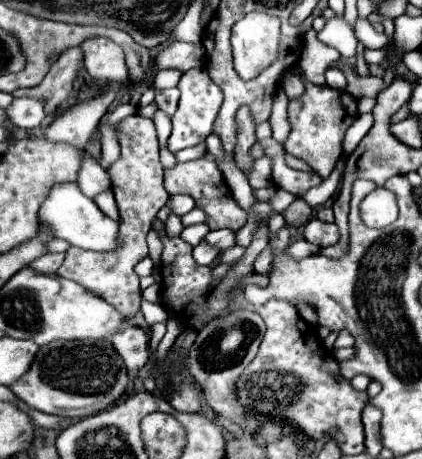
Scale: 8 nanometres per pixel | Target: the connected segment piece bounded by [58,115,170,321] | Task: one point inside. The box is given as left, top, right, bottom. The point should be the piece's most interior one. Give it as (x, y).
(136, 177)

